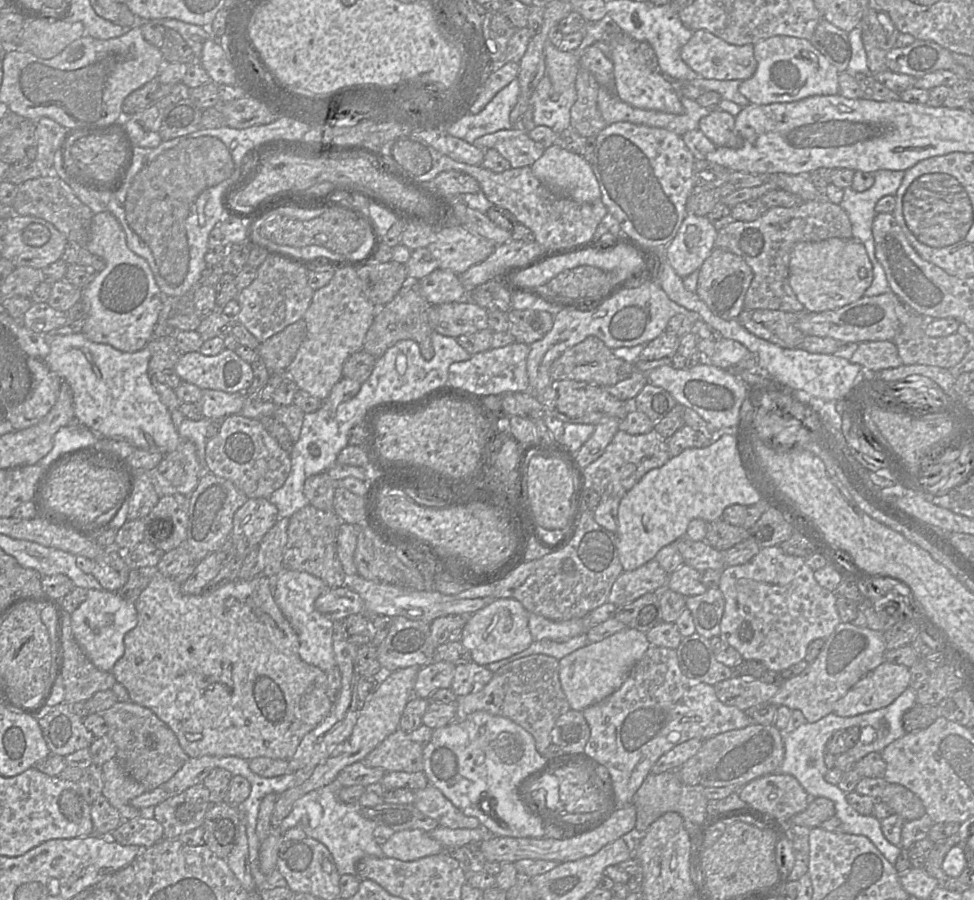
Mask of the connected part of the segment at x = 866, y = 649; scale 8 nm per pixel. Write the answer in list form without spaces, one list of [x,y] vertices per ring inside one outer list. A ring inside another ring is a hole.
[[[840,622],[826,639],[815,661],[799,675],[784,680],[777,693],[764,703],[800,710],[807,722],[815,723],[833,713],[834,704],[867,673],[885,661],[886,651],[884,632]]]

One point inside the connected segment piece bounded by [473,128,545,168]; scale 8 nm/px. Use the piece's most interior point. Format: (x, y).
(515, 145)

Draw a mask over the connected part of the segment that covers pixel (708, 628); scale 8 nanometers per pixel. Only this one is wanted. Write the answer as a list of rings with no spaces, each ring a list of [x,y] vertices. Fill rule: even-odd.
[[[719,587],[708,588],[703,594],[686,596],[696,632],[711,639],[720,635],[725,599]]]

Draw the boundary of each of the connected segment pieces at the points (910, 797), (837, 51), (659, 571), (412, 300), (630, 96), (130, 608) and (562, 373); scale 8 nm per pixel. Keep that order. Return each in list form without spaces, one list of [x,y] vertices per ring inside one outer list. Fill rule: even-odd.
[[[888,783],[879,800],[885,802],[905,821],[915,820],[926,814],[921,799],[900,784]]]
[[[821,19],[809,40],[839,71],[845,72],[851,59],[848,33]]]
[[[655,559],[633,571],[623,571],[612,585],[608,602],[623,606],[646,593],[659,593],[666,587],[669,575]]]
[[[409,280],[392,301],[379,307],[374,322],[369,328],[363,350],[379,359],[400,340],[410,339],[418,343],[421,354],[426,360],[434,356],[431,335],[434,332],[429,321],[430,304],[420,293],[419,280]]]
[[[621,32],[610,38],[614,67],[614,93],[625,103],[640,109],[656,110],[671,114],[681,114],[683,106],[674,82],[659,69],[653,69],[642,61],[640,42]]]
[[[141,570],[139,586],[129,600],[122,599],[115,592],[88,589],[85,601],[71,613],[72,634],[87,658],[100,670],[112,672],[116,662],[124,654],[124,636],[138,623],[136,600],[147,587],[150,571]]]
[[[587,337],[583,342],[565,351],[550,367],[552,381],[574,380],[607,388],[628,379],[634,372],[634,365],[616,358],[599,338]]]

